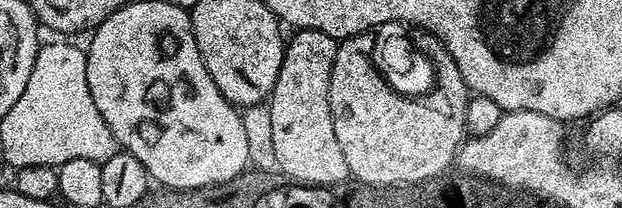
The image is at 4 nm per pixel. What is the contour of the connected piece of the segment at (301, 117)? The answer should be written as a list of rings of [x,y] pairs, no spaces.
[[[298,30],[291,33],[285,43],[283,63],[280,64],[279,75],[276,76],[268,105],[272,116],[272,136],[268,149],[274,153],[274,162],[283,170],[285,177],[291,182],[300,182],[308,186],[341,187],[342,181],[350,178],[348,160],[344,160],[344,152],[340,152],[340,140],[336,140],[336,128],[332,124],[332,108],[330,107],[330,81],[332,80],[332,64],[336,60],[339,39],[315,30]]]

